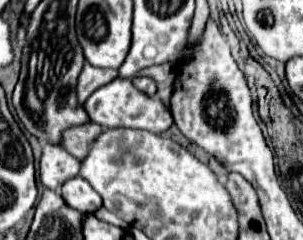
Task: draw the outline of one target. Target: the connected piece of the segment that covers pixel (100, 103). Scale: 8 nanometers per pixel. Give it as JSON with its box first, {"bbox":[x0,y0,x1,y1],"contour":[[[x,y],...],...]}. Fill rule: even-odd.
{"bbox":[84,78,174,134],"contour":[[[118,78],[112,80],[110,84],[98,88],[84,104],[88,116],[92,122],[106,126],[106,128],[138,128],[138,130],[148,130],[154,134],[166,132],[172,128],[174,118],[170,116],[170,108],[156,96],[146,96],[144,92],[138,92],[132,84],[132,80]]]}

